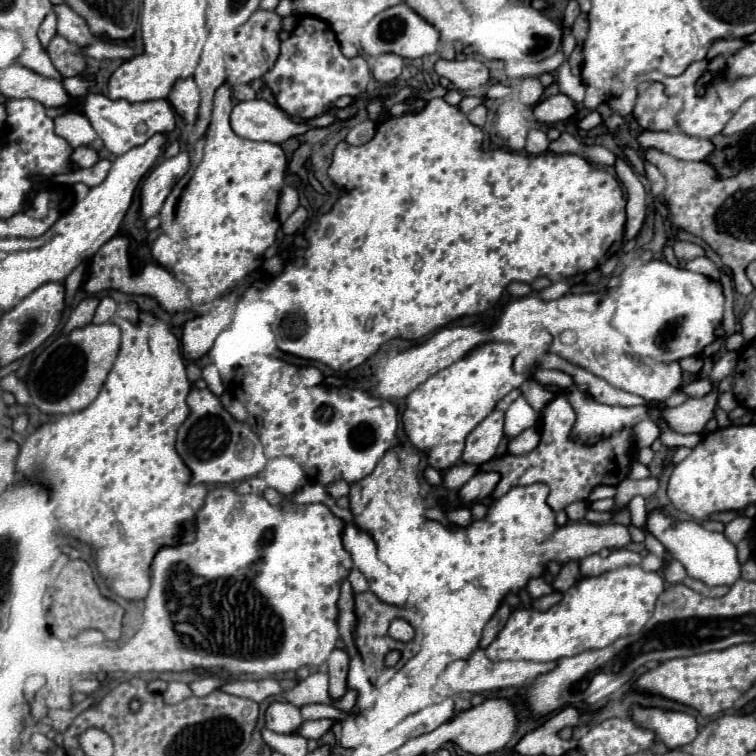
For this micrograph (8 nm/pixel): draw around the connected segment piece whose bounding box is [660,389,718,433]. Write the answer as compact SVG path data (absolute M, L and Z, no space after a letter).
M716 389L702 399L686 399L674 409L664 409L660 415L676 433L702 433L704 425L714 417L718 393Z

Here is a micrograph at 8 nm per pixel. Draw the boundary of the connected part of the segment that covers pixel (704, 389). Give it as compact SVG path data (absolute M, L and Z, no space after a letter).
M698 379L698 381L692 381L690 385L688 385L688 389L684 387L682 389L688 397L702 397L702 395L706 395L708 391L712 391L712 383L708 381L708 379Z

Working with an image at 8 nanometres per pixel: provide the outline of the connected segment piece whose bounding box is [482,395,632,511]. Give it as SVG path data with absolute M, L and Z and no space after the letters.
M558 395L542 413L542 425L540 445L526 453L526 455L506 455L502 459L494 459L482 465L482 471L500 471L502 479L492 493L504 495L504 491L510 491L516 485L532 485L532 483L546 483L550 487L548 505L554 511L566 509L566 505L574 501L586 501L590 491L596 485L618 485L622 479L626 479L630 471L630 443L622 435L612 435L608 439L602 439L596 445L580 445L570 439L570 429L576 421L576 415L572 411L572 405L564 395Z

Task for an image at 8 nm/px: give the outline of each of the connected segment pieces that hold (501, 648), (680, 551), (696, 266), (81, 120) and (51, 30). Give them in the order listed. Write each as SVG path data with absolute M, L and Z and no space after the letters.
M638 565L620 567L598 577L584 577L564 593L564 599L548 611L518 609L490 643L486 655L492 661L558 661L572 655L604 649L620 637L636 635L652 617L658 595L664 591L660 573L642 571Z
M660 509L652 511L648 515L648 527L646 527L672 555L672 559L680 561L688 575L692 579L704 581L706 585L732 585L740 577L740 563L736 555L736 545L730 543L722 533L714 533L704 529L696 521L682 521L674 523L668 515L664 515Z
M696 257L696 259L688 261L688 263L686 263L686 269L688 269L688 271L694 271L694 273L708 275L710 279L718 279L718 267L716 267L716 263L712 263L708 257Z
M66 113L54 119L56 123L56 133L64 139L68 139L68 143L72 147L82 147L82 145L90 145L96 139L96 131L92 129L90 121L82 115L82 113Z
M50 11L50 13L48 13L48 17L46 17L46 19L42 21L42 25L40 25L38 37L40 37L42 45L46 47L46 45L48 45L48 41L50 41L54 35L56 35L56 15L54 15L54 11Z

